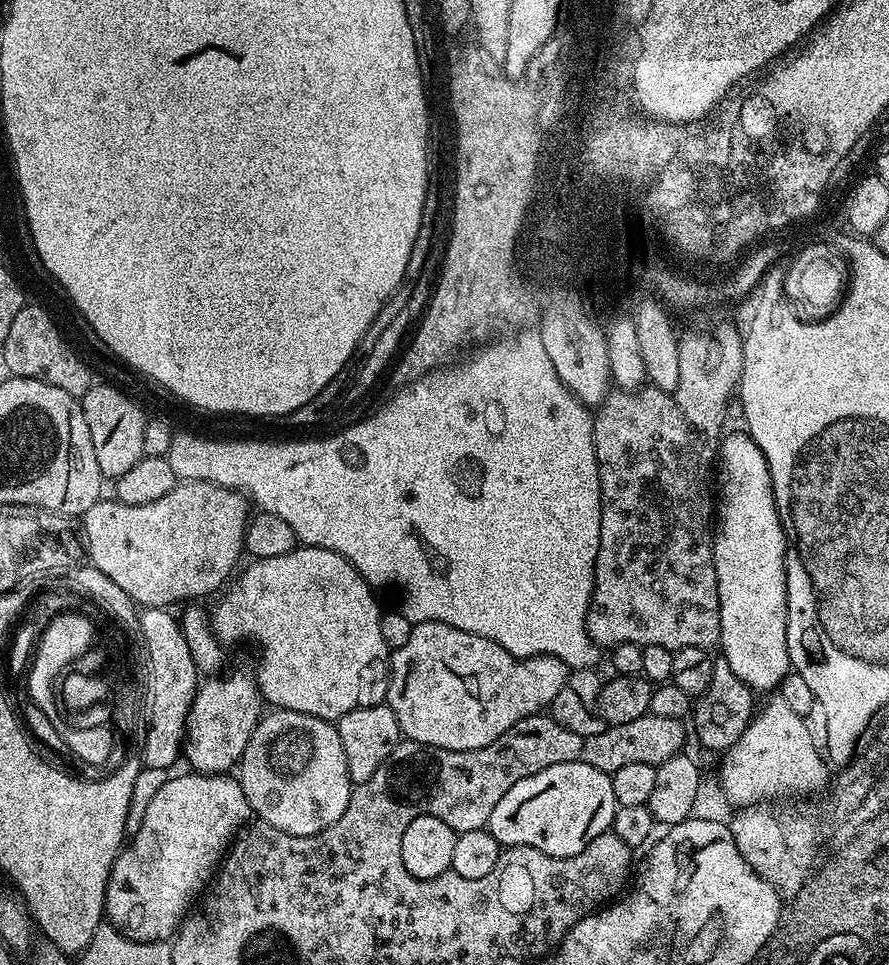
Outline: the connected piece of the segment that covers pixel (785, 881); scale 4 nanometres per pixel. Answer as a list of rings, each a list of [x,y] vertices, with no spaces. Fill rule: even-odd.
[[[761,802],[751,808],[741,808],[730,820],[730,827],[734,842],[748,865],[771,882],[781,897],[791,898],[797,893],[797,885],[811,859],[814,828],[808,825],[811,815],[776,806],[772,802]]]

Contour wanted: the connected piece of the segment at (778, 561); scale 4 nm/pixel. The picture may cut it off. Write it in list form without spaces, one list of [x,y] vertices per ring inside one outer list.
[[[747,431],[730,432],[721,439],[718,453],[718,527],[712,542],[720,603],[718,648],[724,651],[723,663],[728,664],[730,670],[734,670],[734,674],[738,674],[738,678],[742,678],[742,682],[746,682],[749,688],[757,693],[771,693],[779,689],[792,666],[786,646],[788,595],[784,555],[788,549],[788,540],[784,536],[780,513],[776,511],[770,468],[762,450],[758,450],[758,442],[754,442]]]

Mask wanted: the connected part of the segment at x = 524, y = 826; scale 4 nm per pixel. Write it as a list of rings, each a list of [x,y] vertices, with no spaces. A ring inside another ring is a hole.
[[[562,762],[514,782],[496,800],[486,827],[501,846],[530,846],[548,855],[573,856],[611,829],[617,807],[609,773],[582,762]]]

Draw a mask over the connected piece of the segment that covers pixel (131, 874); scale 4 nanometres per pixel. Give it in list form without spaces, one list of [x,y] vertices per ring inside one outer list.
[[[228,774],[187,775],[173,775],[164,783],[162,790],[154,794],[150,806],[146,806],[142,826],[138,826],[126,846],[121,847],[108,875],[104,915],[107,923],[117,928],[127,940],[164,942],[175,936],[197,899],[196,891],[209,887],[234,837],[249,823],[248,816],[253,815],[251,806],[246,802],[246,794],[242,794],[239,779]]]

